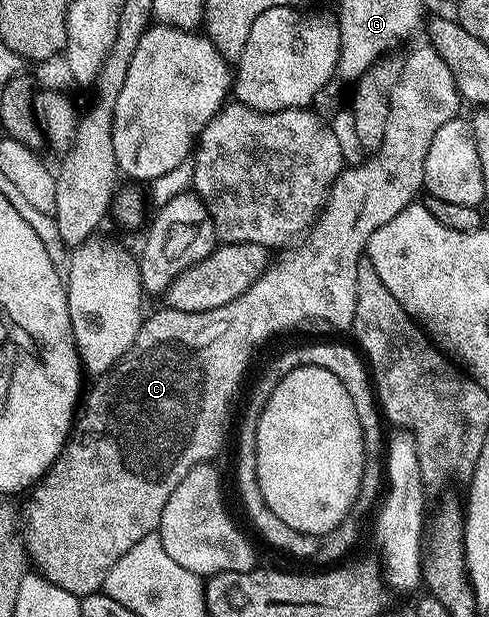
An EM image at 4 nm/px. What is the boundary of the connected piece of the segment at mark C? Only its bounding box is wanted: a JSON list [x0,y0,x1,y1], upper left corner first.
[21,43,461,599]

